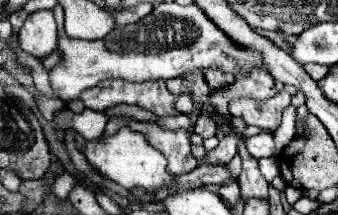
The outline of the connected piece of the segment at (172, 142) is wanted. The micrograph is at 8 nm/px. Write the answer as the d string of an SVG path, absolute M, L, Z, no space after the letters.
M112 116L106 124L104 136L116 134L122 126L128 126L128 128L144 134L148 144L166 156L170 174L188 172L198 166L198 160L190 152L190 134L184 128L168 130L168 128L162 128L158 122L140 122L140 120L128 118L128 116Z

